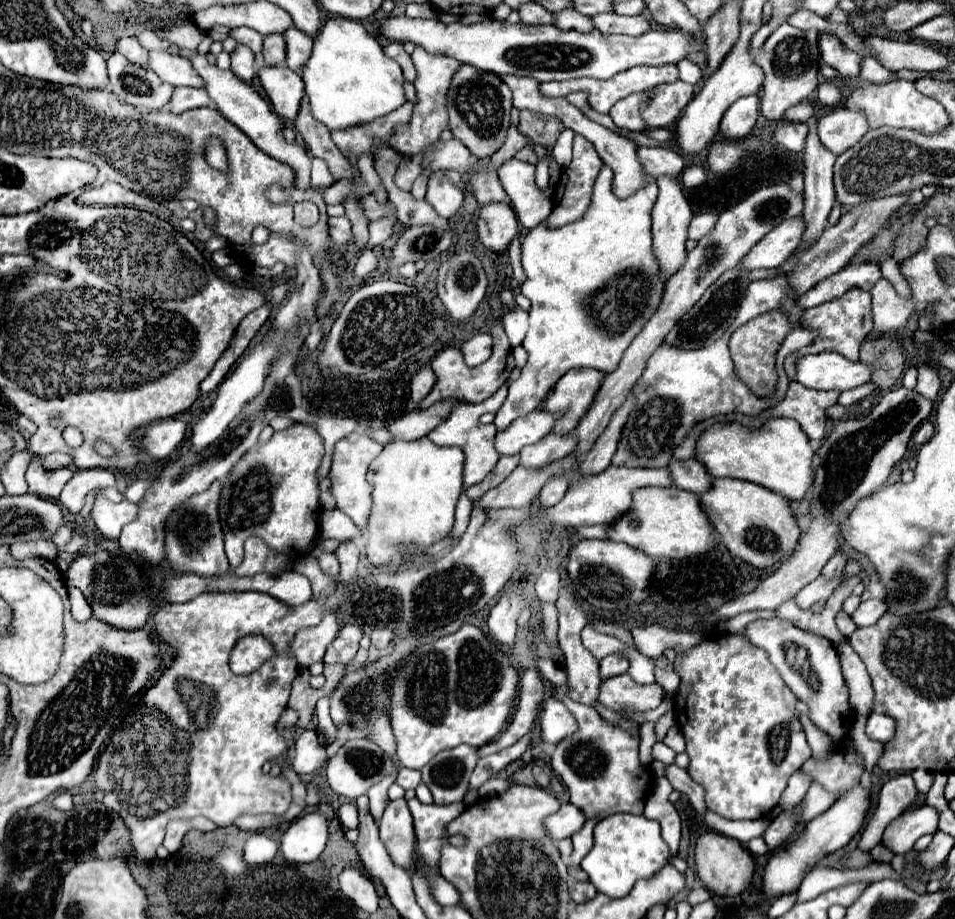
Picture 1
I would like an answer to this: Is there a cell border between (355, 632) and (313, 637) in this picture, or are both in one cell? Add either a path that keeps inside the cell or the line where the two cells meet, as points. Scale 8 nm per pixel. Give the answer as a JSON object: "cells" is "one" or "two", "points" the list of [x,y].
{"cells":"two","points":[[323,662],[327,647],[338,635],[342,624]]}

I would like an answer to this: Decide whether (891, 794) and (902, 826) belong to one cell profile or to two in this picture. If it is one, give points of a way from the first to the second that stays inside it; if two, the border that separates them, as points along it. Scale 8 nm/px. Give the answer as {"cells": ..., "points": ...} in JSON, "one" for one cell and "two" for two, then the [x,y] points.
{"cells":"two","points":[[882,843],[882,836],[886,826],[894,818],[900,816],[902,812],[911,808]]}

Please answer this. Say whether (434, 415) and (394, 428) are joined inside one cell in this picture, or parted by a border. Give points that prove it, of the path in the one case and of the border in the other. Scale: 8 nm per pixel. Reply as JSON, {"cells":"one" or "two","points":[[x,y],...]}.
{"cells":"one","points":[[416,421]]}

